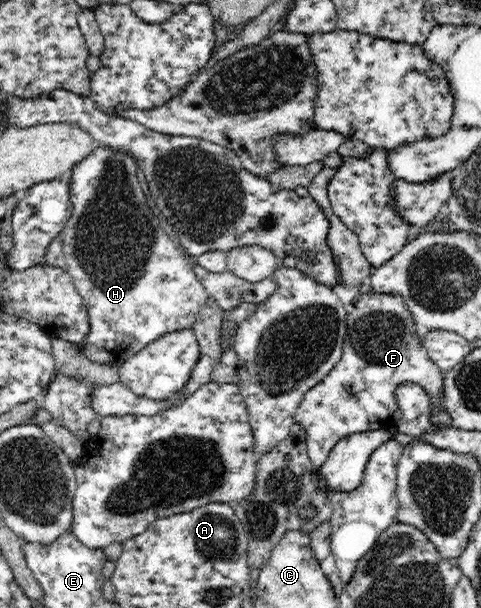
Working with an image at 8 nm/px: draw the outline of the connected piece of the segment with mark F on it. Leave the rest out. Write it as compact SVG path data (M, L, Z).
M362 292L354 301L354 309L347 313L347 338L343 346L342 356L336 366L314 388L311 388L298 406L295 423L302 426L305 432L307 456L312 466L321 468L326 462L330 451L336 444L350 434L382 430L390 431L401 422L403 411L396 401L396 389L402 383L416 383L422 386L429 396L430 416L432 425L449 426L451 417L449 412L443 411L442 386L444 373L428 356L427 350L414 333L415 325L411 312L406 308L400 295L390 295L374 292Z

